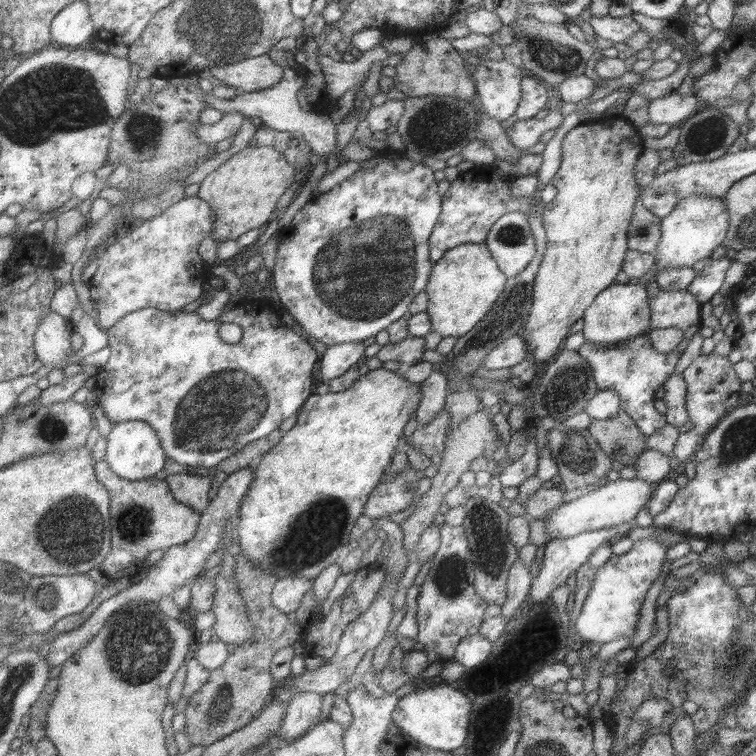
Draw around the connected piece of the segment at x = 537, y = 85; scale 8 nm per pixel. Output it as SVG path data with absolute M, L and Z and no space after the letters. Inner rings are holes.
M525 73L520 81L520 102L515 110L517 120L528 120L542 110L547 102L550 88L539 79Z

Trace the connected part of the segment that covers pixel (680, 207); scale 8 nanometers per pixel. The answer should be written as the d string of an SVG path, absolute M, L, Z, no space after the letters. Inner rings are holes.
M691 194L681 198L679 203L674 205L671 213L661 218L660 239L653 252L655 270L653 270L651 281L659 272L667 268L693 266L697 260L711 256L711 252L721 244L727 232L728 217L724 203L724 198L717 198L717 196Z

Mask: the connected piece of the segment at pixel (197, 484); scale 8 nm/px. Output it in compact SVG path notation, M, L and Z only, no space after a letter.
M175 473L168 475L166 481L169 482L177 500L193 507L197 512L203 514L207 506L211 504L210 492L213 488L213 478L211 476Z

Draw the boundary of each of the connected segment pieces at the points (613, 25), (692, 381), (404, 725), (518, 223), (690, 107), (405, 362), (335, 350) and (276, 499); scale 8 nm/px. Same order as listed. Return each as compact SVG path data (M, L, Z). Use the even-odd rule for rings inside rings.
M605 15L602 17L591 16L588 22L594 34L601 36L611 42L625 42L627 39L633 37L633 34L637 31L642 31L643 28L637 24L631 15L625 15L622 17L613 17L610 15Z
M699 354L681 373L685 379L685 410L693 428L679 434L673 447L673 458L680 464L692 458L695 449L706 438L706 434L723 418L733 407L742 404L741 380L733 371L733 364L723 356L715 354Z
M442 684L431 688L419 685L410 694L398 700L391 718L395 726L409 734L417 744L449 753L463 745L467 737L469 702L459 690L454 690L450 685Z
M522 213L503 214L488 230L483 243L506 278L520 273L535 255L533 234Z
M671 95L652 99L647 104L647 119L649 125L663 125L671 127L679 121L685 121L701 107L701 103L694 95Z
M411 335L405 336L399 342L388 342L380 346L376 358L383 363L386 361L395 361L403 368L415 365L421 361L421 356L425 351L423 337Z
M351 341L328 346L320 365L324 383L327 383L331 378L343 376L349 368L360 364L365 359L364 349L361 342Z
M382 367L369 370L365 374L359 375L357 380L343 392L331 392L324 394L312 394L308 398L305 406L297 414L296 424L287 432L281 442L277 443L269 453L264 455L256 464L257 471L255 471L255 481L251 491L241 505L241 514L239 523L238 540L240 549L248 557L248 560L253 564L265 570L265 573L277 576L278 580L283 580L288 577L299 577L303 579L317 579L325 569L339 560L341 550L349 544L351 537L351 529L356 523L357 518L361 516L361 508L365 506L365 500L368 500L369 493L377 486L377 480L383 474L383 468L389 464L393 448L397 446L401 428L405 426L405 422L409 420L409 416L415 413L417 405L421 399L420 384L411 383L401 375L401 371L391 371L383 369Z

